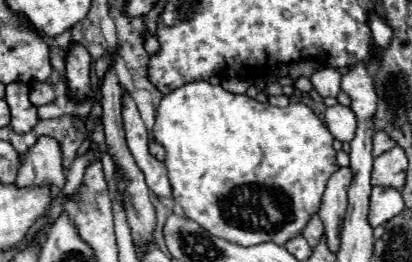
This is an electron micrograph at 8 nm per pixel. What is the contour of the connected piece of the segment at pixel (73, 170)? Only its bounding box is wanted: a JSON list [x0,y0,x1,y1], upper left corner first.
[62,151,90,199]

